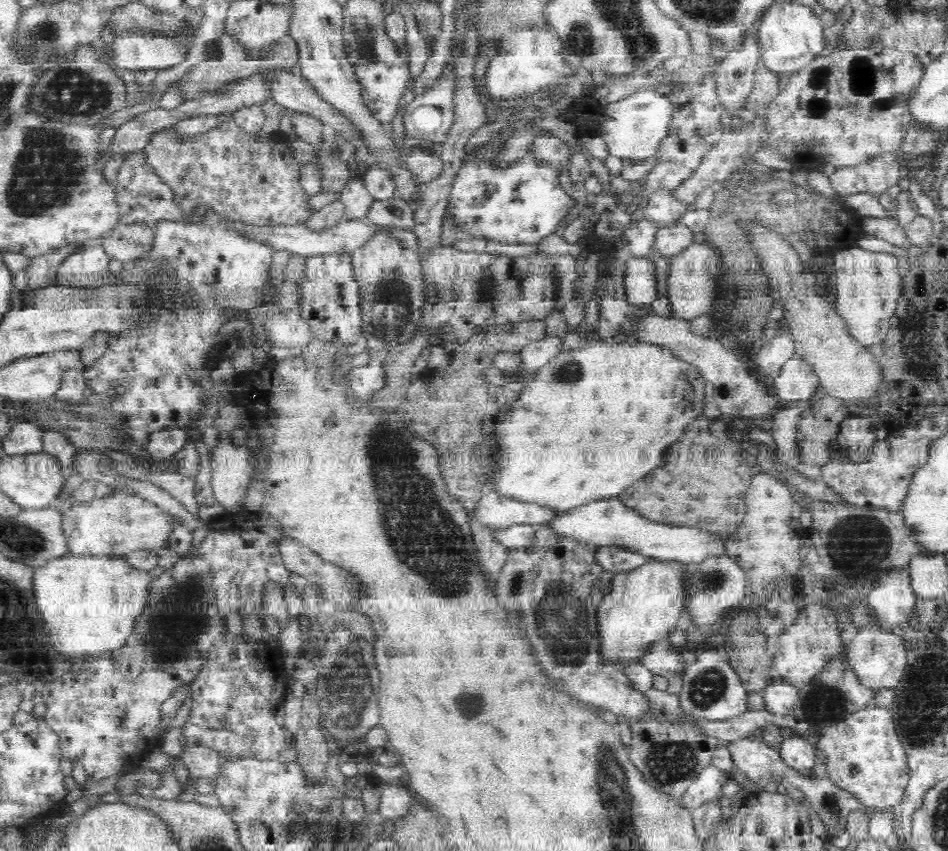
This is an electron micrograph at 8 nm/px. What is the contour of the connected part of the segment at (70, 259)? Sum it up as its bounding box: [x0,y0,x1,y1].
[57,243,110,288]

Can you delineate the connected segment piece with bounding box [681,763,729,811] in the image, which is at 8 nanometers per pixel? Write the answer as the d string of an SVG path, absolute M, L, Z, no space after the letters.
M712 763L708 764L692 781L681 800L688 809L695 810L705 803L718 801L718 792L729 779L729 772L720 770Z

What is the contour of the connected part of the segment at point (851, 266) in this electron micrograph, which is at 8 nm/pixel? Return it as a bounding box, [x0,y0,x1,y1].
[833,244,904,347]

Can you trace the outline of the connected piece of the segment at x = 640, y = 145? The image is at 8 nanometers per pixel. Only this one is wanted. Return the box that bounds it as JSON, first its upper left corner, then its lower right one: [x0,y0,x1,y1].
[600,89,676,162]

